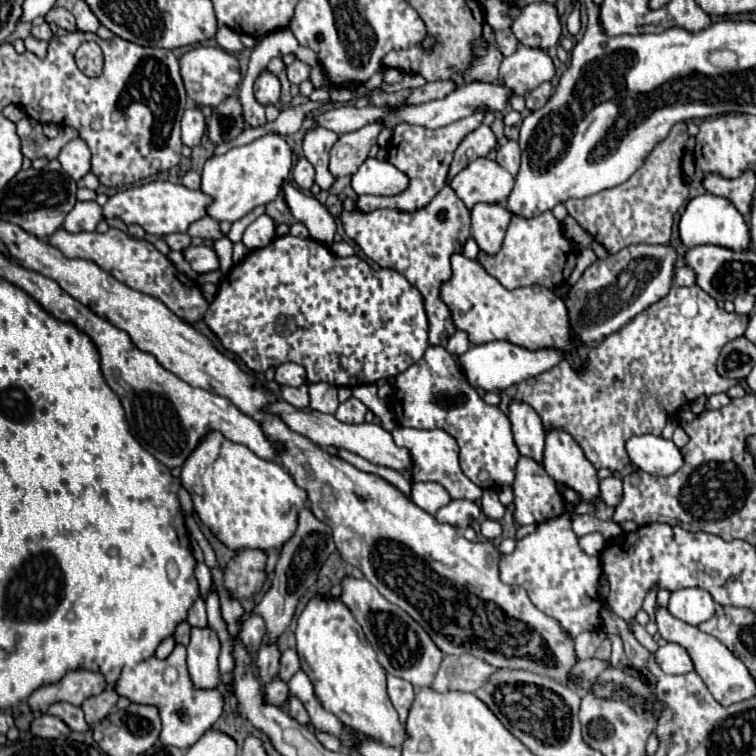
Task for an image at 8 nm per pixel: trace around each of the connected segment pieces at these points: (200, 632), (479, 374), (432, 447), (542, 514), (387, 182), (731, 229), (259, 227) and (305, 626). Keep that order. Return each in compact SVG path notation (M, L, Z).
M192 627L188 645L188 671L196 687L210 689L218 687L218 655L220 639L214 629Z
M492 341L492 343L470 347L464 355L458 357L458 363L460 363L460 369L466 375L466 381L474 389L502 391L502 389L508 389L512 385L518 385L520 381L526 381L530 377L536 377L536 375L552 369L562 359L564 357L560 357L560 353L556 353L554 349L528 351L528 349L518 347L518 345L512 345L508 341Z
M396 427L392 431L394 443L398 447L406 447L410 451L412 467L406 471L408 481L434 481L440 483L448 489L452 499L470 499L478 501L482 497L482 489L474 485L460 469L458 465L458 445L452 435L448 435L442 429L432 429L432 431L422 431L422 429L408 429L408 427Z
M520 457L516 467L516 479L514 479L514 521L516 525L538 525L548 519L554 519L564 513L564 499L558 493L556 481L552 477L546 477L542 465L536 465L536 461L528 461L528 457Z
M366 159L352 175L356 195L392 195L404 191L404 185L408 185L408 177L380 159Z
M710 193L698 195L694 197L688 205L686 211L680 217L678 223L678 231L680 231L680 239L686 247L694 247L694 245L720 245L732 251L746 251L750 249L750 227L746 223L746 219L738 213L738 209L724 197L716 197Z
M260 215L256 221L252 221L242 237L242 243L254 251L254 249L262 249L266 245L270 245L276 239L276 227L274 221L268 215Z
M314 597L308 601L302 615L298 617L296 651L300 665L304 673L308 673L314 693L326 711L334 713L344 725L352 727L360 735L368 735L370 739L388 747L402 747L402 741L408 739L404 721L416 697L414 687L400 677L388 675L386 693L386 671L378 663L376 651L364 637L358 621L340 599Z

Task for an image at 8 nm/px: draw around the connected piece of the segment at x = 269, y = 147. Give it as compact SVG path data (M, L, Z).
M268 133L256 141L240 147L232 147L224 155L214 155L206 161L202 171L202 191L214 199L208 207L208 215L216 221L238 221L258 205L272 203L292 169L292 149L278 133Z

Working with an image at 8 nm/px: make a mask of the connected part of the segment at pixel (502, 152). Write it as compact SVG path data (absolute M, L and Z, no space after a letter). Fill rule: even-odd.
M508 141L506 145L502 145L498 149L498 157L496 157L496 163L502 165L510 175L518 175L518 169L520 169L520 147L516 141Z

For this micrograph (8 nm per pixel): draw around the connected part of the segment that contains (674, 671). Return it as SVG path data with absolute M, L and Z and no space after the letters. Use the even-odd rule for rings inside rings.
M666 643L660 647L660 669L666 675L684 675L690 673L694 665L684 647L676 643Z

